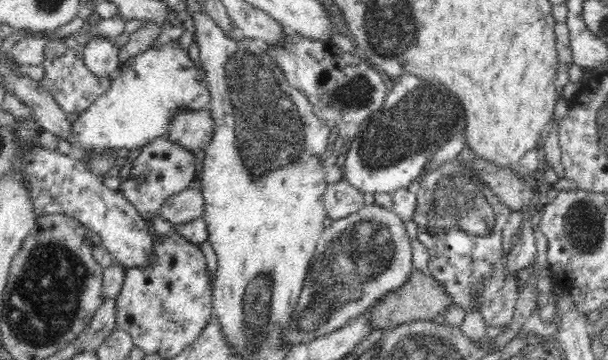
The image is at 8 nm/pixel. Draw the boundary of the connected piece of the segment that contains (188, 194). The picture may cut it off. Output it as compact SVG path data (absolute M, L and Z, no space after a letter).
M192 186L165 200L158 211L158 215L172 225L181 225L181 223L201 219L205 206L202 191Z

